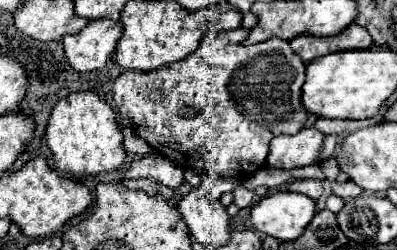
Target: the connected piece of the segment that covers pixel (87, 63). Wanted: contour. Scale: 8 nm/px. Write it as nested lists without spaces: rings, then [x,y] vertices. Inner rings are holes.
[[[98,19],[90,21],[80,33],[64,37],[64,51],[74,71],[86,73],[102,69],[118,39],[122,37],[122,21],[120,19]]]

